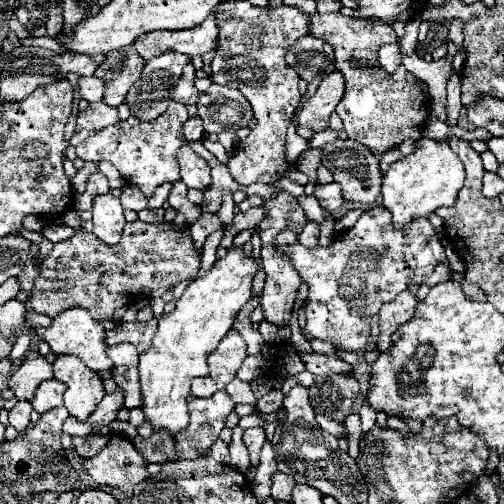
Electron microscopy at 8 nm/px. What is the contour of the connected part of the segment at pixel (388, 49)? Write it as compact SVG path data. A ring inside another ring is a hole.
M398 43L392 45L384 45L378 53L380 65L386 69L386 73L394 73L398 69L398 65L402 63L402 49Z

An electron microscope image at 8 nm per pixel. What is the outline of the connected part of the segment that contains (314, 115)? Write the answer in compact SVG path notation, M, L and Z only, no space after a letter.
M332 71L320 81L314 97L310 97L304 103L304 109L300 113L300 125L310 127L312 131L326 131L330 113L336 109L342 95L344 95L344 77L340 75L340 71Z

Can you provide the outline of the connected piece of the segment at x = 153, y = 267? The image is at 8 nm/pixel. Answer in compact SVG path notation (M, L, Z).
M140 219L124 225L120 243L108 247L106 243L100 243L94 233L78 231L74 237L54 243L52 253L42 261L42 271L34 283L30 305L34 311L48 315L50 319L56 319L62 311L70 307L82 307L92 313L96 321L108 321L112 319L114 311L136 303L142 299L154 299L162 297L164 291L170 285L176 285L180 279L194 279L196 271L200 267L200 253L192 245L190 229L188 225L174 225L174 223L144 223Z

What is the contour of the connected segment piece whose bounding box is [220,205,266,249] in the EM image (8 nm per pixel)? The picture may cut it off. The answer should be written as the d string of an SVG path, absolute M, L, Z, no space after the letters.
M260 205L260 207L250 207L246 213L236 213L236 217L234 217L234 225L232 227L228 227L228 229L224 229L224 237L222 237L222 247L226 247L226 249L230 249L232 247L232 239L240 233L240 231L244 231L244 229L254 229L262 219L264 219L264 215L266 215L266 209Z

